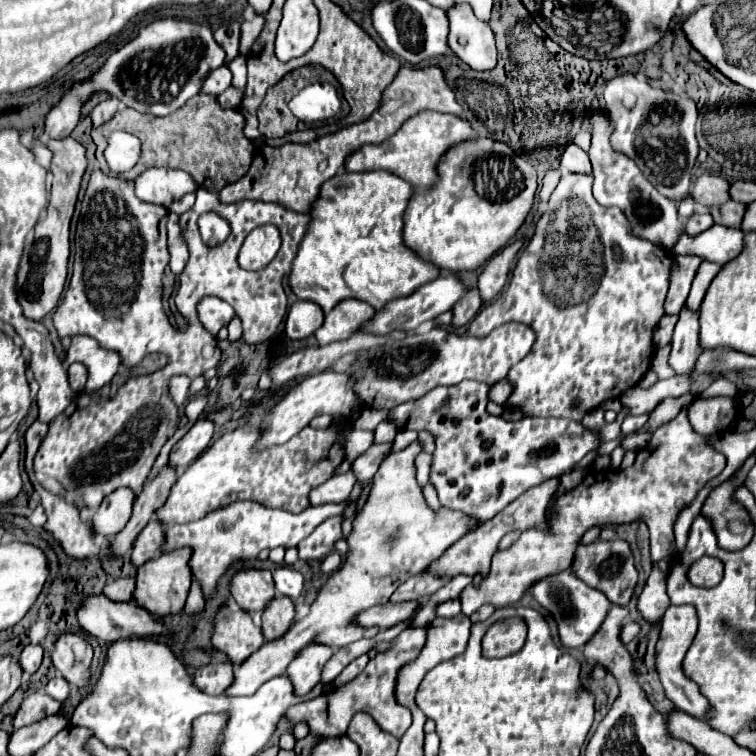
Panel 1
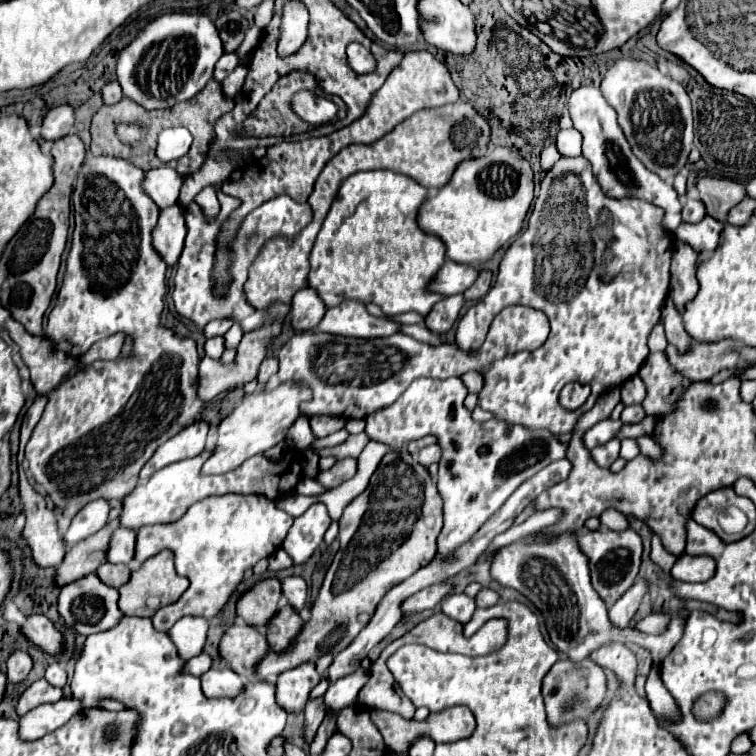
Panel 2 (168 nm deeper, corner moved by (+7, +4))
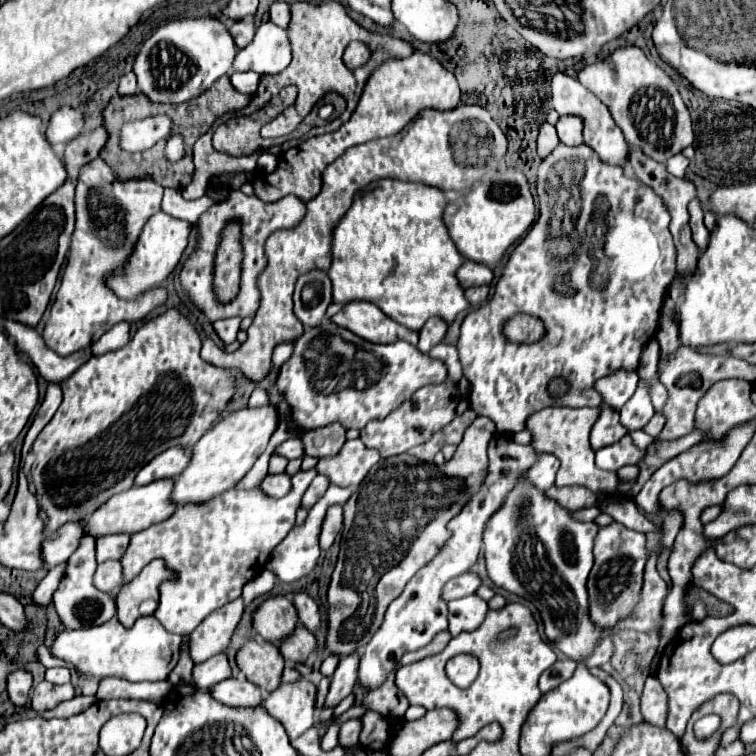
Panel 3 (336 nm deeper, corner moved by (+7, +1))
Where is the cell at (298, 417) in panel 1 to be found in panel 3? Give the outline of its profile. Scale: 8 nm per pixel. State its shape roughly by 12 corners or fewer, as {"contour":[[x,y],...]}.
{"contour":[[273,406],[221,418],[175,478],[175,506],[231,490],[277,428]]}

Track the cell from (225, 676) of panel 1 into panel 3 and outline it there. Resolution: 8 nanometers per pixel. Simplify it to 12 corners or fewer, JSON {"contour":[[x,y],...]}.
{"contour":[[243,678],[213,686],[215,700],[237,708],[255,708],[261,690]]}

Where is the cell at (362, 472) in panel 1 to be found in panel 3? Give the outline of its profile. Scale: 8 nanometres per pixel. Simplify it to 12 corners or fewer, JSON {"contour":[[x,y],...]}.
{"contour":[[321,474],[313,478],[301,506],[311,510],[313,504],[323,496],[329,480]]}

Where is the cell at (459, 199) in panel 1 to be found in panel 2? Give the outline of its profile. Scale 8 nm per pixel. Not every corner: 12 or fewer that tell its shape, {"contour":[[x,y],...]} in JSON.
{"contour":[[509,147],[461,161],[419,207],[475,267],[521,231],[533,169]]}

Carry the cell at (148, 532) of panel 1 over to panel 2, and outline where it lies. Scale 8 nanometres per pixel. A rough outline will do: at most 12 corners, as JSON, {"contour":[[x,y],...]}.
{"contour":[[119,527],[109,543],[107,561],[129,565],[135,531]]}

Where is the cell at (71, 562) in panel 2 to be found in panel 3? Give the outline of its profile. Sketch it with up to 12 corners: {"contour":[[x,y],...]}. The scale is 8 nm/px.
{"contour":[[65,564],[51,568],[33,592],[37,606],[47,606],[63,578]]}

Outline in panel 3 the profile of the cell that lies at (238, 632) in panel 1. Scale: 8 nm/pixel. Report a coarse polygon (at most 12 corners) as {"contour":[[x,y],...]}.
{"contour":[[249,640],[237,664],[263,692],[281,684],[283,656]]}

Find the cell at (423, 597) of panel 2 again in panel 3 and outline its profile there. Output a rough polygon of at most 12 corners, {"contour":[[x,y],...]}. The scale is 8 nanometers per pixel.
{"contour":[[467,572],[445,584],[443,598],[475,594],[479,574]]}

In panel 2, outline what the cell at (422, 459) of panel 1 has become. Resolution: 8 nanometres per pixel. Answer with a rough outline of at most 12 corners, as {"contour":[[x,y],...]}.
{"contour":[[439,445],[419,451],[419,463],[429,467],[439,461]]}

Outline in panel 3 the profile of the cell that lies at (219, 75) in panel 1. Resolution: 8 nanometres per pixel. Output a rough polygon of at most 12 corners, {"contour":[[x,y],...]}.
{"contour":[[273,22],[257,28],[239,50],[233,72],[261,76],[283,72],[291,62],[287,30]]}

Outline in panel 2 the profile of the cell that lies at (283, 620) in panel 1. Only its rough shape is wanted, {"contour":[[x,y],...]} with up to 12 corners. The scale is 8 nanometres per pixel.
{"contour":[[289,605],[267,623],[267,643],[281,653],[303,621]]}

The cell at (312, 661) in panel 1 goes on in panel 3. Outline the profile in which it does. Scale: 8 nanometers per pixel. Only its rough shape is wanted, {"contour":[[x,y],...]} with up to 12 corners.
{"contour":[[311,682],[281,684],[265,710],[295,740],[315,726]]}

